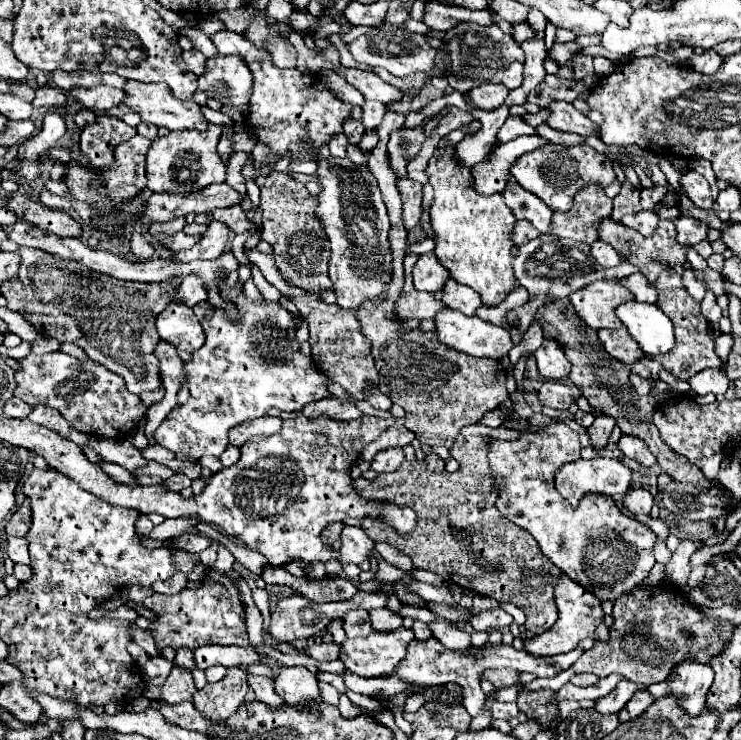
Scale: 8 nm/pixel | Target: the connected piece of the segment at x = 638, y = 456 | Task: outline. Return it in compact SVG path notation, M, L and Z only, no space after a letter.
M622 435L622 439L618 441L618 449L630 457L640 461L644 467L652 467L656 463L654 455L650 455L650 449L646 447L646 443L642 443L642 439L632 437L632 435Z

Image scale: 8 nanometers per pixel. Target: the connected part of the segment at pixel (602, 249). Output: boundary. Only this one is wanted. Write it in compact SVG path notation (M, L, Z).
M594 241L590 247L590 253L602 267L616 267L620 263L618 253L604 241Z

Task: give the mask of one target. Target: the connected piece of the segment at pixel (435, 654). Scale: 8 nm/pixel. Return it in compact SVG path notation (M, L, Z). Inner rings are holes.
M434 637L420 643L420 641L412 641L408 647L408 655L402 661L402 667L398 667L398 671L394 671L394 675L398 675L400 679L410 679L410 683L418 683L418 685L440 685L440 683L458 683L460 687L464 687L464 707L466 711L476 717L484 711L484 703L486 703L486 695L480 689L480 675L490 669L490 667L508 667L508 669L516 669L516 671L526 671L532 673L536 677L556 677L560 671L568 669L580 655L584 653L584 649L576 647L574 651L568 651L566 655L554 655L550 659L536 659L530 653L524 651L516 651L514 647L508 645L496 645L492 649L480 651L478 655L470 655L470 649L462 649L462 651L450 651L446 649L440 641L436 641Z

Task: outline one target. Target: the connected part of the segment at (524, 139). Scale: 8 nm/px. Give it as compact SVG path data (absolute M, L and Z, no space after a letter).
M520 135L500 147L494 147L488 159L472 167L472 183L474 191L480 191L480 195L494 195L502 193L502 187L506 187L506 179L510 179L510 167L514 165L514 159L518 155L526 155L530 151L536 151L538 147L544 147L550 143L548 139L534 135Z

